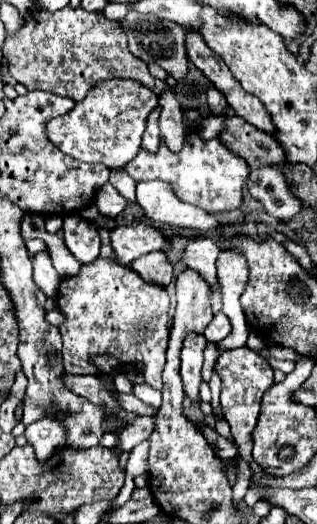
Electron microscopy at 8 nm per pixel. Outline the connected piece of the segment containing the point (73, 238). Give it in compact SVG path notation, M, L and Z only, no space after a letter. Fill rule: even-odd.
M78 212L64 216L64 242L82 264L92 264L100 256L100 236Z

